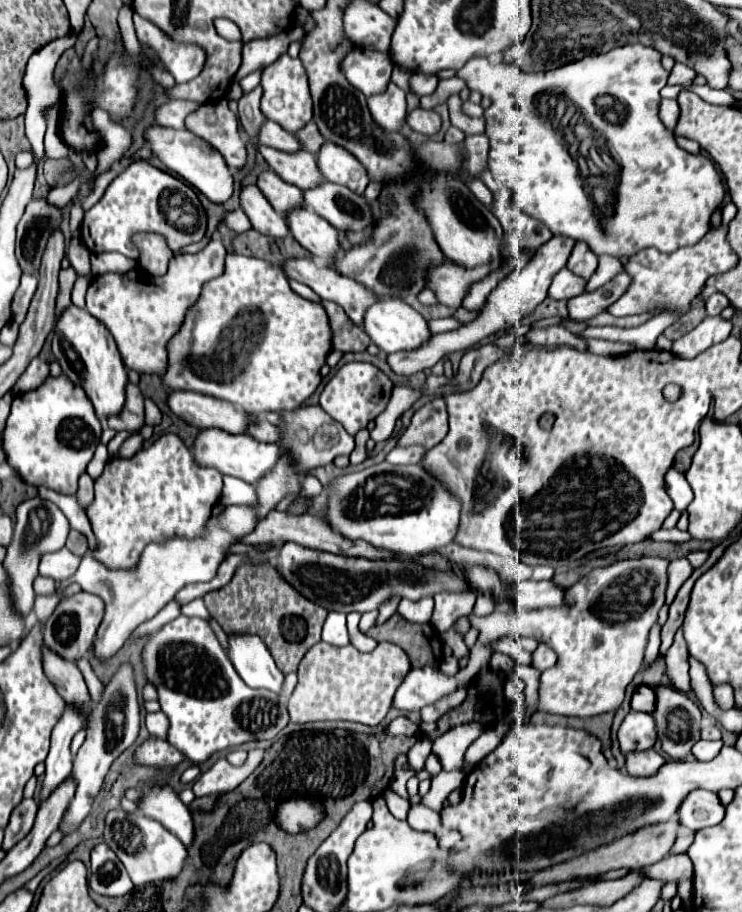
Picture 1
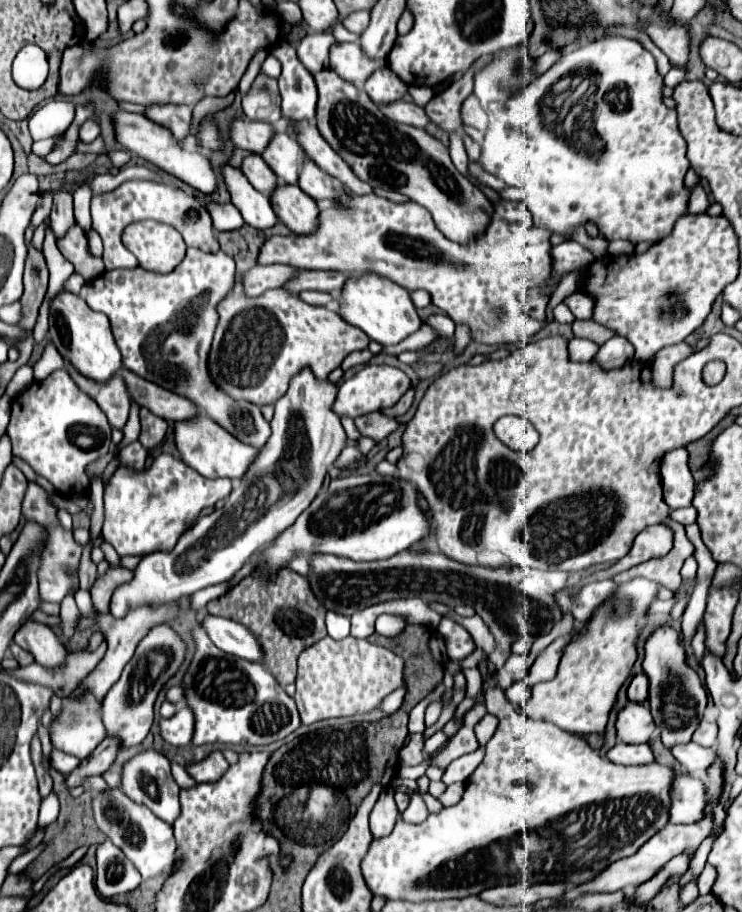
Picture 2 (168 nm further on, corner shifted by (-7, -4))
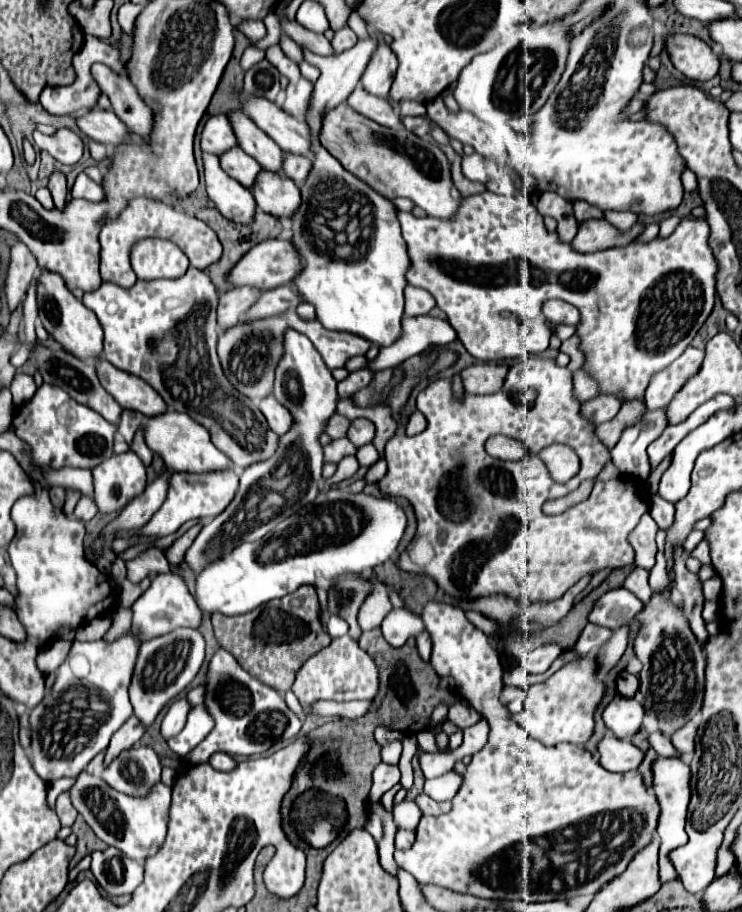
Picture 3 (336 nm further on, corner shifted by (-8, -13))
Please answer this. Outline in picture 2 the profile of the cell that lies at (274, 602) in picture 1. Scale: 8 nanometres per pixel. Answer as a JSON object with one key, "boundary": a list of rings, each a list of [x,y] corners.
{"boundary":[[[281,569],[273,581],[253,581],[253,577],[245,577],[229,595],[209,601],[207,611],[245,625],[257,637],[263,653],[261,661],[281,687],[295,681],[299,653],[327,635],[327,609],[313,595],[309,581],[291,569]]]}

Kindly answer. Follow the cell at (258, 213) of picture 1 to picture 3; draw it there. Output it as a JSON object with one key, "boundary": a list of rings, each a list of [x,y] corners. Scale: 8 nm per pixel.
{"boundary":[[[204,154],[204,176],[210,200],[228,220],[238,224],[254,222],[256,214],[254,194],[222,170],[218,156]]]}

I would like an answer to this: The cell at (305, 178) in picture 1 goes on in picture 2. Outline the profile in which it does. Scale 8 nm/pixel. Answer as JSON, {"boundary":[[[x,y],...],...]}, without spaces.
{"boundary":[[[275,131],[263,151],[263,161],[271,167],[279,181],[295,185],[301,161],[305,161],[305,153],[301,153],[301,145],[297,145],[291,135],[285,131]]]}

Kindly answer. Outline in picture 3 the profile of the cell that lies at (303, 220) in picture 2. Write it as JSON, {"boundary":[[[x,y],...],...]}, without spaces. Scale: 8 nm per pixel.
{"boundary":[[[268,170],[260,172],[252,194],[256,198],[258,208],[276,218],[292,218],[294,210],[298,210],[302,202],[300,188],[290,182],[290,178],[282,178],[280,174],[272,174]]]}

